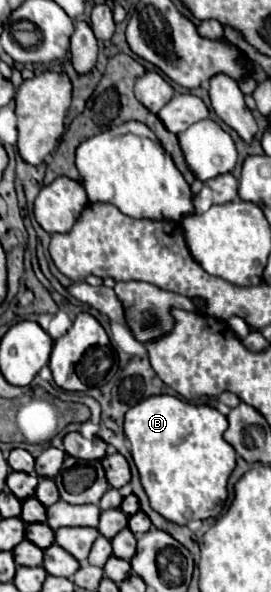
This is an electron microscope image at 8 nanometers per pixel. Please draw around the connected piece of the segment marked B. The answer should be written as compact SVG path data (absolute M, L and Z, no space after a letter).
M169 394L151 396L125 414L131 456L155 512L179 526L223 512L229 496L227 482L237 456L233 446L223 440L225 430L227 418L219 410Z

